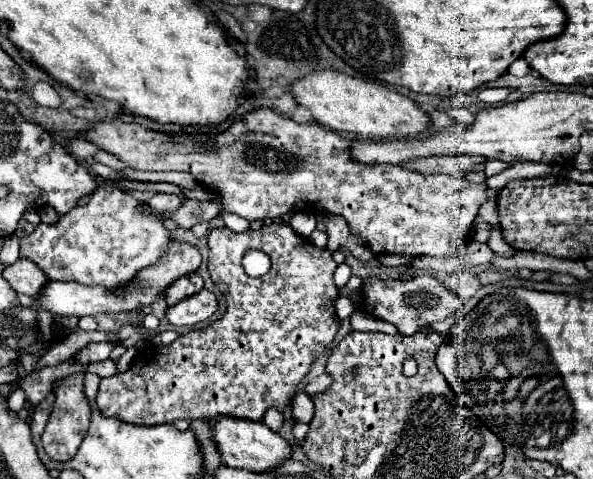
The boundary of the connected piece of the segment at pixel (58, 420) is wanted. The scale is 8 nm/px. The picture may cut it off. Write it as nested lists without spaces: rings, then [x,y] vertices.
[[[79,374],[79,378],[69,376],[69,378],[63,378],[63,380],[57,380],[55,394],[57,394],[55,408],[49,416],[47,430],[43,432],[43,448],[53,460],[65,462],[67,458],[71,458],[77,452],[79,442],[83,440],[83,436],[89,428],[91,406],[87,406],[87,396],[83,394],[83,374]]]

